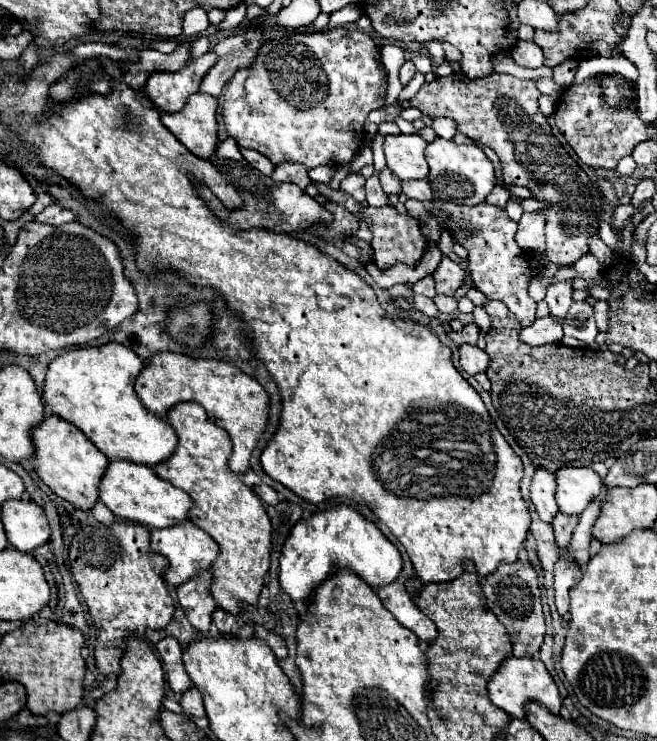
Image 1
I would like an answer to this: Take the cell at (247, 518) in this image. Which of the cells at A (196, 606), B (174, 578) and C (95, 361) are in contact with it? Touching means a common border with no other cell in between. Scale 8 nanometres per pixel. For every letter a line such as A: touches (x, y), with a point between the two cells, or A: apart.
A: touches (209, 589)
B: touches (209, 536)
C: touches (175, 445)

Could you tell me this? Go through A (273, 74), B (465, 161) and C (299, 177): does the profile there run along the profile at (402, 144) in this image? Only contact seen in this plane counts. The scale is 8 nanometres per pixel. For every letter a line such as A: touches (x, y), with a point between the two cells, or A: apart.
A: apart
B: touches (426, 161)
C: apart

